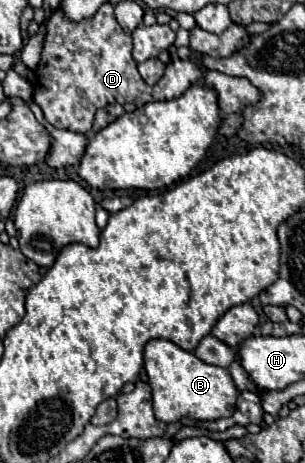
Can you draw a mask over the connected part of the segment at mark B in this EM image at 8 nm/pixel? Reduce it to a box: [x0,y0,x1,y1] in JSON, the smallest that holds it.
[144,340,238,424]

